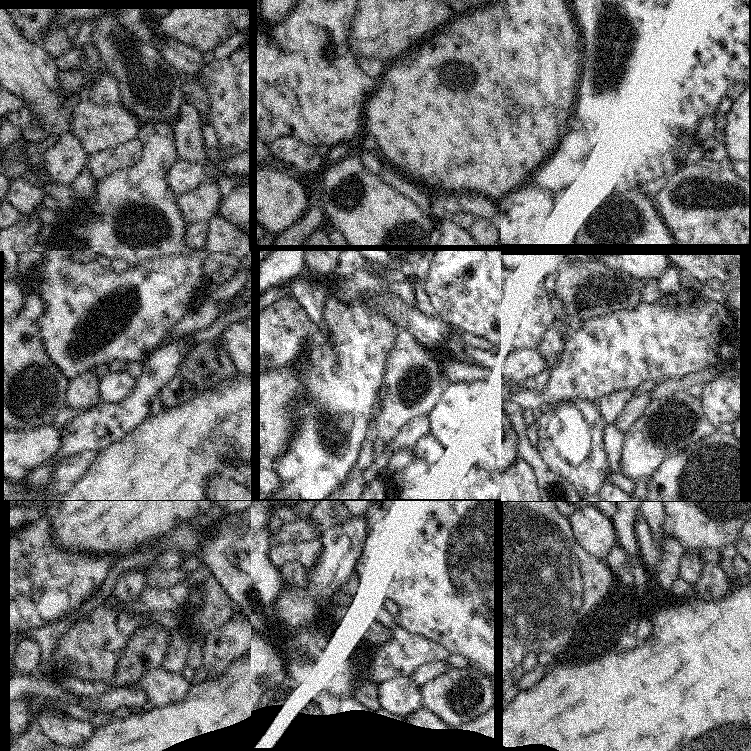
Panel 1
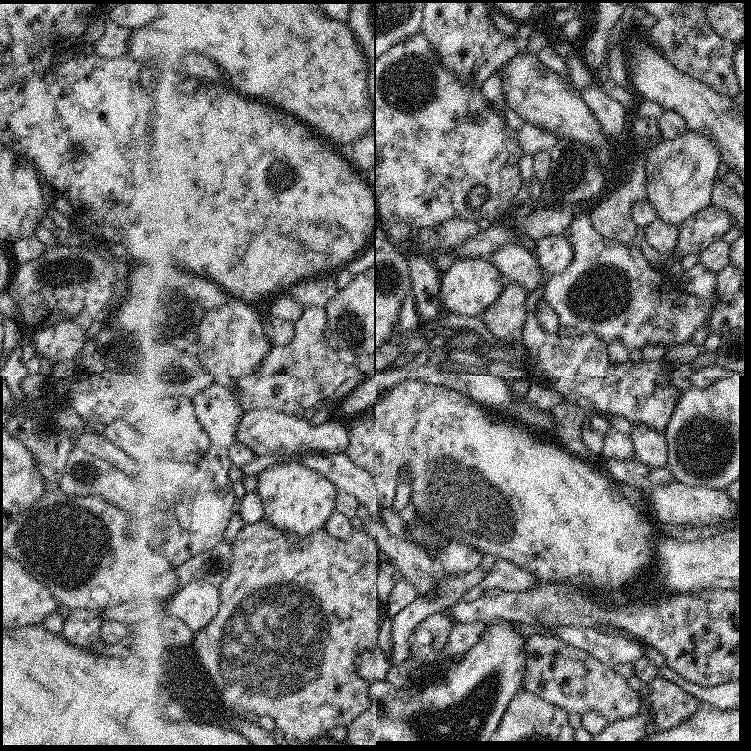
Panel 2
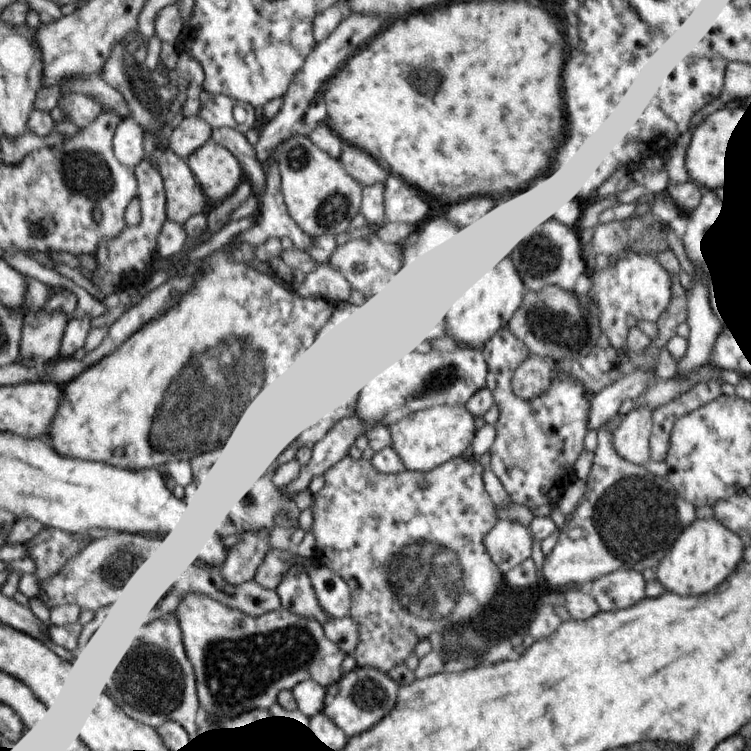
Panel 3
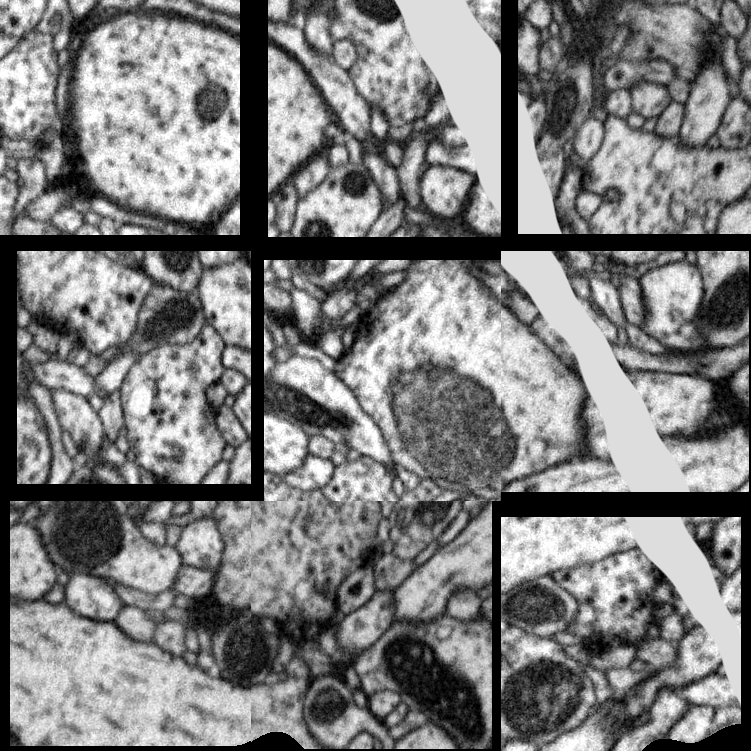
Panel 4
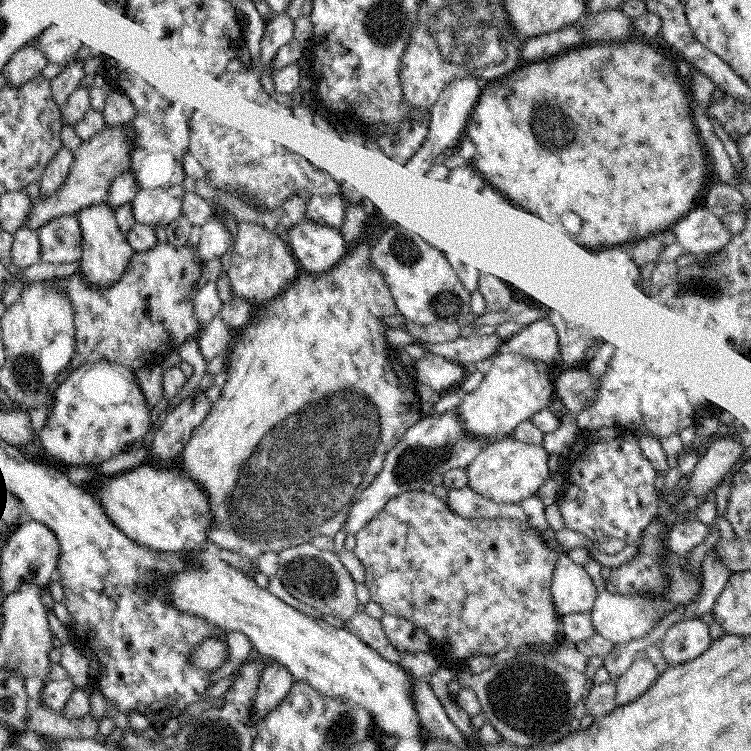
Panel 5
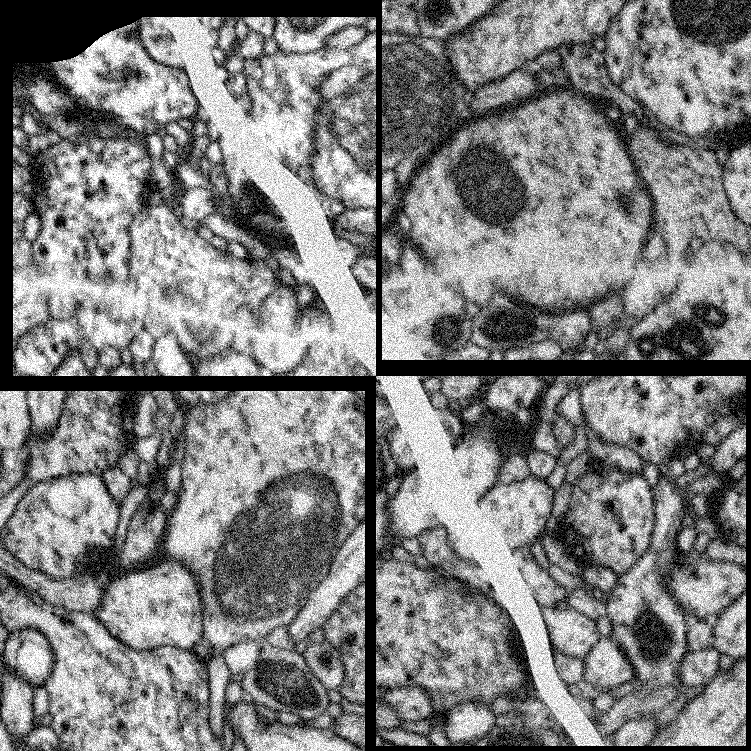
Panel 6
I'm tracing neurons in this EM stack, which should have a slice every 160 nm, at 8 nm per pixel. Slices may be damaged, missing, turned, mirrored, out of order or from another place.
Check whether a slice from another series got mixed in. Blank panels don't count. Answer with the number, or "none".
none

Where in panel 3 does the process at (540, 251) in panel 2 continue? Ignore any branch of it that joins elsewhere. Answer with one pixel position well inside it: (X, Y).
(130, 139)

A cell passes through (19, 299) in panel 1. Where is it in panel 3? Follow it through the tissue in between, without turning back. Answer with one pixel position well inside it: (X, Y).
(8, 286)

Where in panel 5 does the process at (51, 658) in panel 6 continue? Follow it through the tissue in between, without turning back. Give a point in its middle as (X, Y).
(32, 554)

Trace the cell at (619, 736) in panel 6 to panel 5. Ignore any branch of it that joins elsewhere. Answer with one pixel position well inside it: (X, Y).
(641, 675)

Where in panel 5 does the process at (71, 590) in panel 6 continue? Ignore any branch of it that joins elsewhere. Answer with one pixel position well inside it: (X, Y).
(13, 424)

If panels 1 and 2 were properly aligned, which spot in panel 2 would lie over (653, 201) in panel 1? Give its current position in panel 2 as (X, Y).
(109, 273)

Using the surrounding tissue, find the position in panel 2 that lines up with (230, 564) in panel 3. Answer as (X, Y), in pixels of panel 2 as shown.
(465, 634)

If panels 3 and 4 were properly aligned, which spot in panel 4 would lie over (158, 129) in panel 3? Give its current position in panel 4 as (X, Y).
(552, 119)

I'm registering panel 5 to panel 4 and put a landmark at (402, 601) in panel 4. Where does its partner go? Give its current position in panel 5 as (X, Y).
(357, 655)

